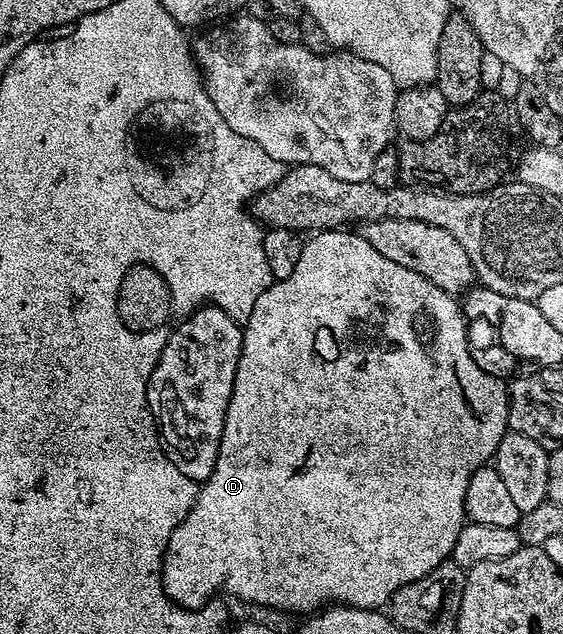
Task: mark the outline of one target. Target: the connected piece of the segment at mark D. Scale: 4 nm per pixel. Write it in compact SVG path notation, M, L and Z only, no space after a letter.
M326 230L310 235L305 240L303 254L299 254L299 263L295 265L295 270L288 278L274 280L269 287L259 294L259 299L255 301L255 310L251 310L251 318L247 318L243 325L241 334L241 353L239 354L239 366L235 370L235 382L231 390L231 398L227 406L227 414L223 422L223 434L219 442L219 454L215 458L215 466L211 474L200 485L197 501L193 503L193 508L183 518L183 522L173 531L171 538L165 547L165 555L161 562L161 583L165 586L165 594L177 605L178 608L188 608L190 610L201 610L206 607L212 596L217 596L222 592L225 596L234 596L237 600L246 600L249 604L258 604L261 608L278 608L281 612L305 612L312 614L326 606L334 604L346 604L349 608L372 608L380 609L388 605L390 598L396 594L403 586L431 574L435 566L439 566L444 560L450 559L453 555L455 538L459 538L459 530L465 523L465 495L467 494L467 482L471 482L471 474L475 470L486 467L496 457L499 442L505 437L509 428L509 390L506 381L496 380L489 372L484 372L477 365L475 357L469 353L469 336L465 333L467 321L462 305L454 297L447 295L439 286L427 282L415 270L407 270L407 266L398 266L391 262L391 258L383 258L379 250L371 247L371 242L363 238L353 230Z

